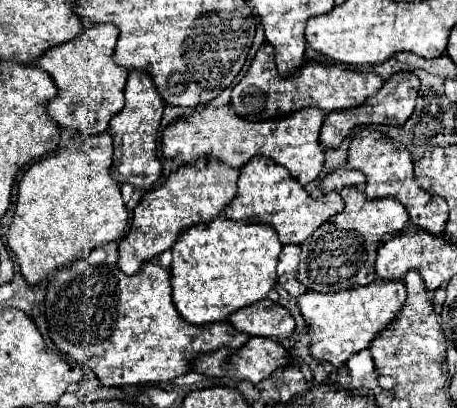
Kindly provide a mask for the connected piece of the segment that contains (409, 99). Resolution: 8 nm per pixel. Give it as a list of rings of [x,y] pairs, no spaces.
[[[398,72],[388,78],[384,88],[366,100],[370,102],[370,124],[402,126],[414,112],[418,86],[414,72]]]

